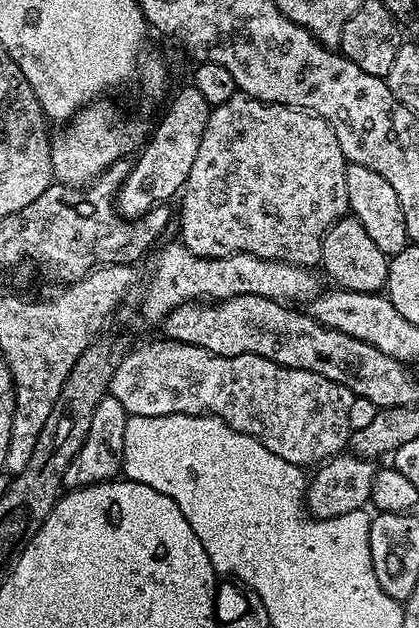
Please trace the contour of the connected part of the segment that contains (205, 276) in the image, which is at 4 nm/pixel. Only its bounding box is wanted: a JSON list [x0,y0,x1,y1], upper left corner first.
[146,244,320,320]

